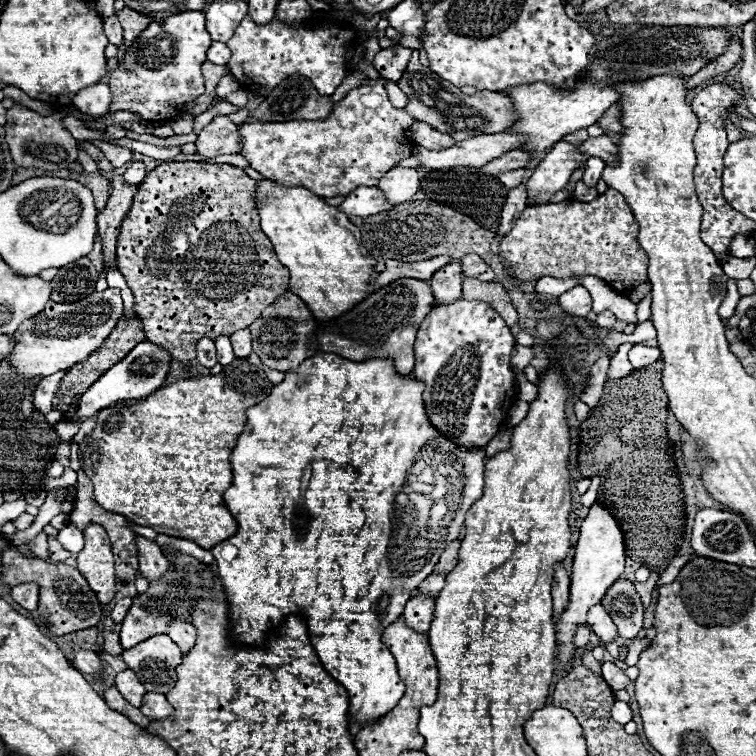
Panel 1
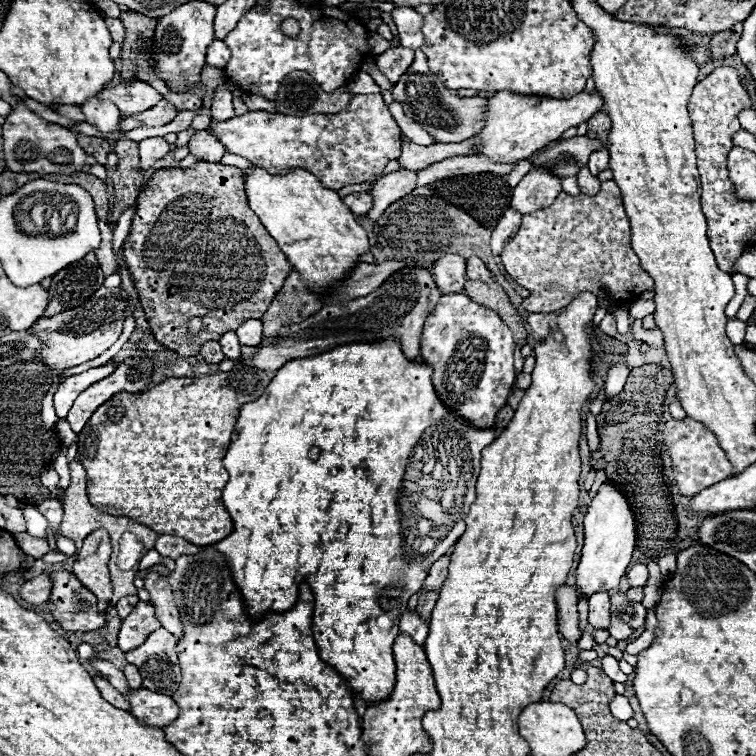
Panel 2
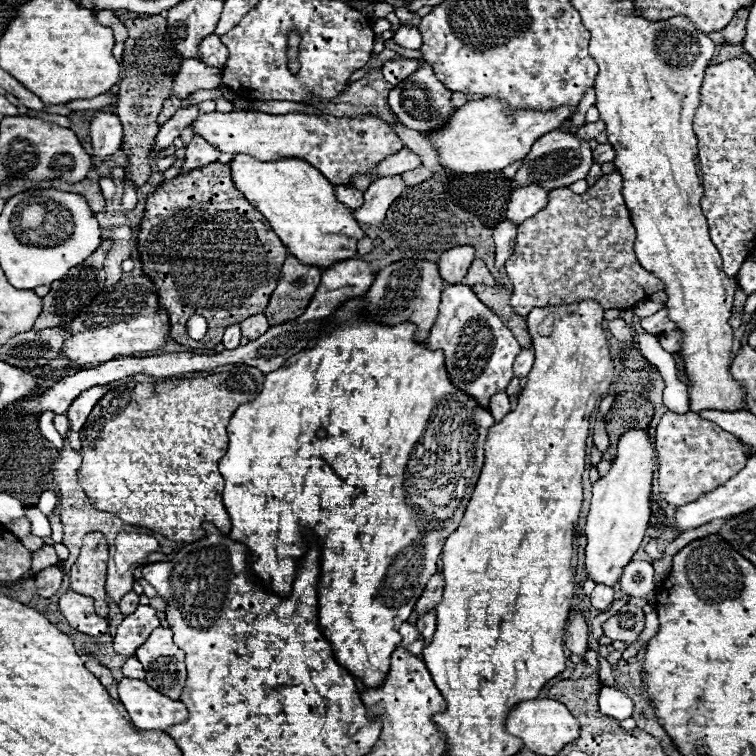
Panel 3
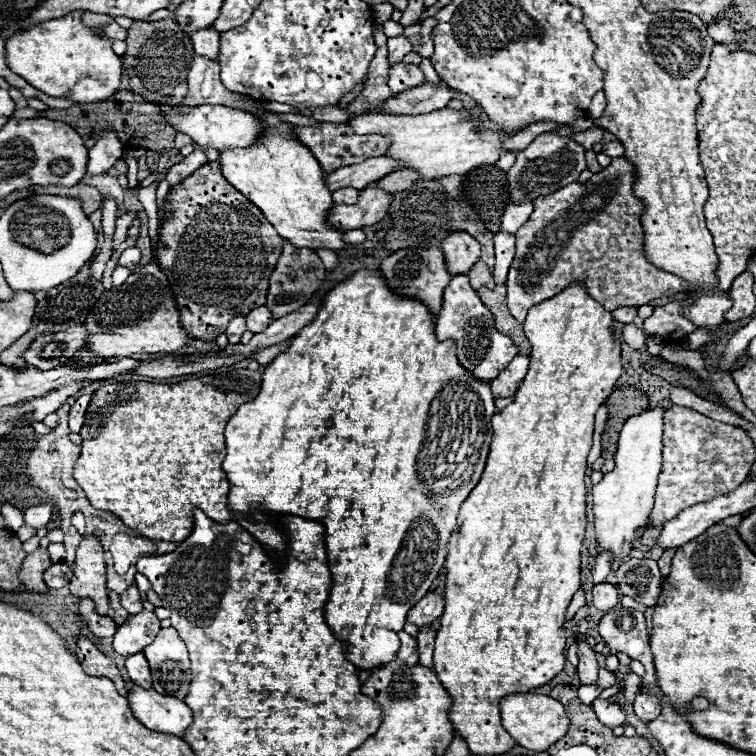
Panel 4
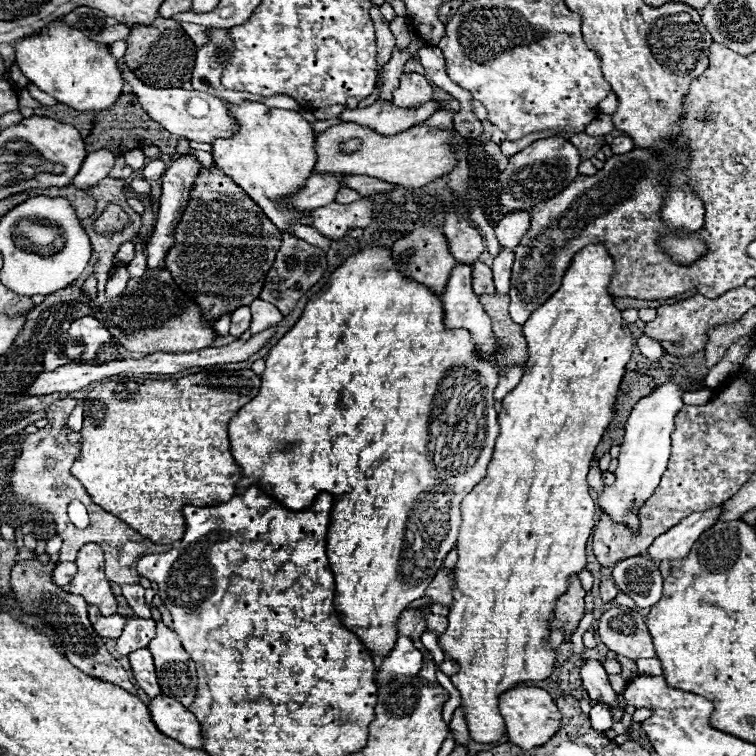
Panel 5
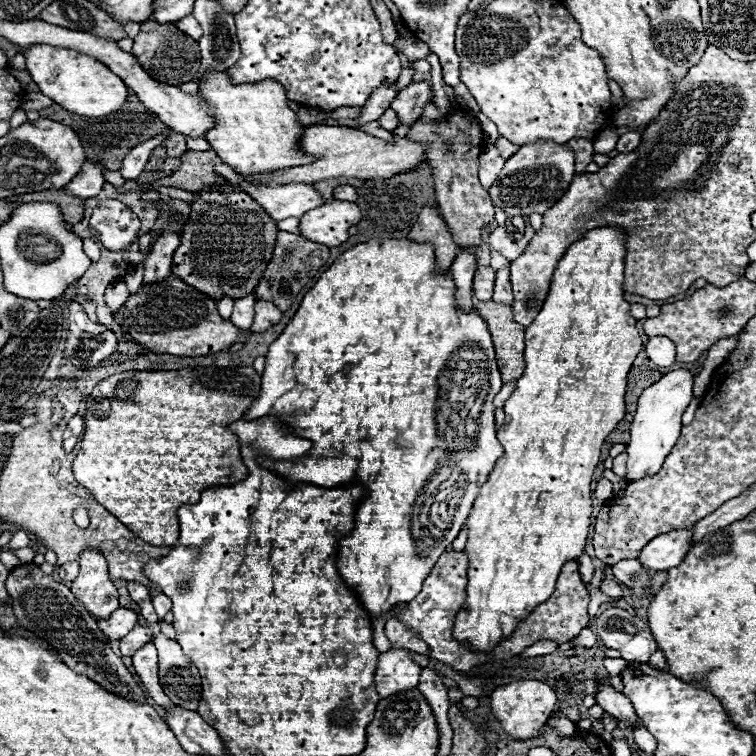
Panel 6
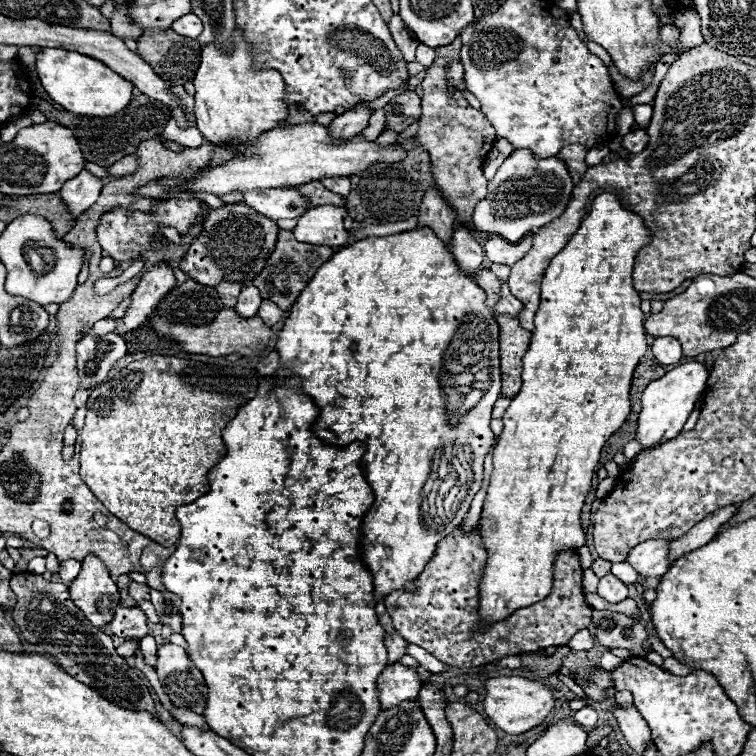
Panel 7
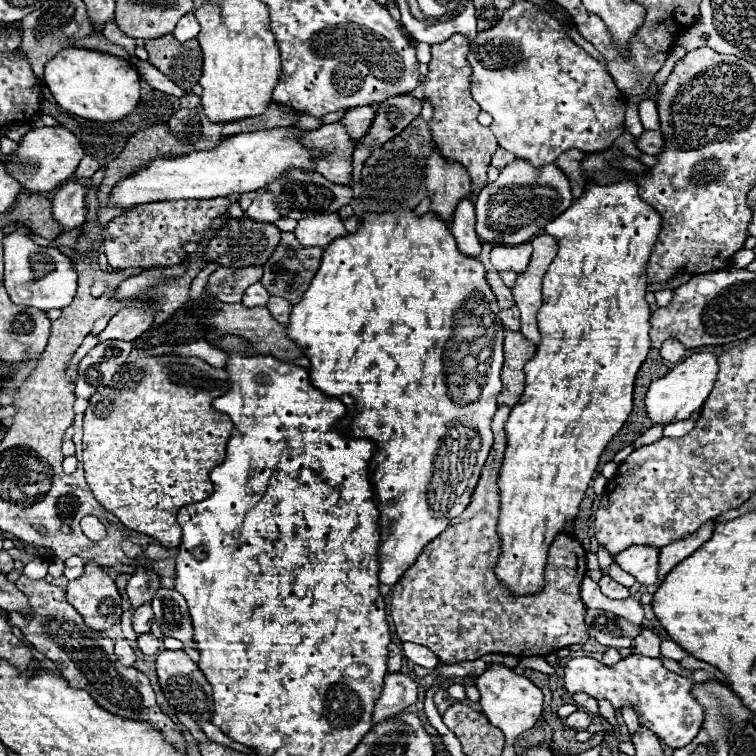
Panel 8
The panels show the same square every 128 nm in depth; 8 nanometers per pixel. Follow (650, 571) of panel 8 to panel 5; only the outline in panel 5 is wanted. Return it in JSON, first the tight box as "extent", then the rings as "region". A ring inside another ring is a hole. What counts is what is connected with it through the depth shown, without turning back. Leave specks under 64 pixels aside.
{"extent":[648,506,720,562],"region":[[[720,506],[706,510],[704,514],[690,514],[688,518],[684,518],[684,522],[672,526],[672,530],[668,530],[666,534],[660,534],[648,548],[650,560],[654,562],[682,560],[684,554],[690,552],[696,538],[700,538],[704,530],[714,526],[718,514],[720,514]]]}

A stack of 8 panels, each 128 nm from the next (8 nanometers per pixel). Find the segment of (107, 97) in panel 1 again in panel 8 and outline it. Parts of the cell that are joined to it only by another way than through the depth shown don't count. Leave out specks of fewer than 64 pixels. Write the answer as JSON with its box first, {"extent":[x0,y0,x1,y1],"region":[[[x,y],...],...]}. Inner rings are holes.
{"extent":[52,180,86,232],"region":[[[76,180],[66,182],[66,186],[62,186],[58,194],[52,198],[52,216],[60,224],[62,232],[70,232],[84,222],[86,214],[84,200],[86,200],[86,186],[82,186]]]}

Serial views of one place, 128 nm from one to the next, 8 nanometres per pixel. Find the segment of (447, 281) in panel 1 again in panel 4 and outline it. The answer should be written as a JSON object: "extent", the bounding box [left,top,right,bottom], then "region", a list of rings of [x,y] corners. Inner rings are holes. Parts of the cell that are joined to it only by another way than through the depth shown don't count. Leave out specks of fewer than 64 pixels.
{"extent":[442,232,480,274],"region":[[[450,232],[442,240],[442,252],[446,256],[450,274],[466,274],[476,260],[480,260],[480,244],[468,232]]]}

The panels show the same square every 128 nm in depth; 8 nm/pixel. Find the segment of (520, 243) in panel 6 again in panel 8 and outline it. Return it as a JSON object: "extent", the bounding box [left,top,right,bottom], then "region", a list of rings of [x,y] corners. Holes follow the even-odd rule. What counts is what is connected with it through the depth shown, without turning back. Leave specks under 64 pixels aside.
{"extent":[490,244,532,272],"region":[[[532,244],[524,246],[494,246],[490,252],[490,262],[498,272],[526,272],[532,256]]]}

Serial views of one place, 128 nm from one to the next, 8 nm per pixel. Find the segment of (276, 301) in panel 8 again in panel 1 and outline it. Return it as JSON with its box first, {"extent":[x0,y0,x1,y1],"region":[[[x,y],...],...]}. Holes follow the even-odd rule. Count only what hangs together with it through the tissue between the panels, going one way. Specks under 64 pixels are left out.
{"extent":[232,330,252,358],"region":[[[238,330],[232,336],[232,346],[234,346],[234,354],[238,358],[248,358],[252,352],[252,338],[250,338],[250,330]]]}

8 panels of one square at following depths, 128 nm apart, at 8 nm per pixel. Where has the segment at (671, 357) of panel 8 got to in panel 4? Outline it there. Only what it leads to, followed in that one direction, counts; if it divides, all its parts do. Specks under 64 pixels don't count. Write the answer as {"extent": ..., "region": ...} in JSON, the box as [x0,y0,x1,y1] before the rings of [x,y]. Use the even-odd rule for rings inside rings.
{"extent":[622,324,646,350],"region":[[[626,324],[626,326],[622,328],[622,336],[624,336],[624,342],[626,342],[630,348],[634,348],[634,350],[644,350],[644,348],[646,348],[646,336],[644,336],[644,332],[642,332],[638,326]]]}

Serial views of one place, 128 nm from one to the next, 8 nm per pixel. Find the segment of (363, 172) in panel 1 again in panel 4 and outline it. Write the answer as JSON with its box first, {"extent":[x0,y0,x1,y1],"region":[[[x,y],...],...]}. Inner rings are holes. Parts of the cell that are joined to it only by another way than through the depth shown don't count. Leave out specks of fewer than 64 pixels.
{"extent":[158,102,388,172],"region":[[[162,102],[158,108],[160,108],[164,120],[176,132],[190,136],[198,146],[204,146],[204,148],[216,148],[216,150],[244,148],[244,146],[254,144],[256,142],[254,138],[260,134],[260,124],[258,124],[256,116],[250,112],[236,110],[236,108],[228,108],[228,106],[220,106],[220,104],[200,104],[200,106],[190,108],[190,112],[186,112],[186,114],[180,112],[180,104],[168,106],[166,102]],[[324,122],[320,126],[310,126],[310,128],[296,126],[296,134],[298,134],[300,142],[312,150],[316,160],[322,164],[324,172],[332,172],[340,166],[352,166],[356,162],[364,162],[364,158],[384,156],[384,150],[388,150],[388,138],[384,138],[380,134],[358,136],[352,130],[348,130],[348,122],[346,124],[328,124],[328,122]]]}

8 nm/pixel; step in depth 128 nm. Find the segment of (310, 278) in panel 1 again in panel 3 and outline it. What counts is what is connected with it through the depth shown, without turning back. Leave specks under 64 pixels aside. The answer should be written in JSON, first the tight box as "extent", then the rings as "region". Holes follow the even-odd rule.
{"extent":[230,154,364,268],"region":[[[236,154],[230,170],[236,188],[264,214],[272,230],[300,262],[328,268],[356,254],[356,244],[364,232],[352,218],[352,210],[336,200],[334,186],[306,160],[280,158],[276,162],[262,162],[248,154]]]}

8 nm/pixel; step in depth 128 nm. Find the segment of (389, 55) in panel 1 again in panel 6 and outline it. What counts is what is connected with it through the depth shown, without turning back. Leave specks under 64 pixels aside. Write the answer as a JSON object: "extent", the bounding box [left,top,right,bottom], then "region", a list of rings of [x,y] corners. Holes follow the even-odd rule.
{"extent":[390,82,432,124],"region":[[[412,82],[410,86],[398,92],[390,108],[398,114],[400,124],[412,124],[416,122],[416,118],[420,118],[430,98],[432,98],[432,90],[426,82]]]}

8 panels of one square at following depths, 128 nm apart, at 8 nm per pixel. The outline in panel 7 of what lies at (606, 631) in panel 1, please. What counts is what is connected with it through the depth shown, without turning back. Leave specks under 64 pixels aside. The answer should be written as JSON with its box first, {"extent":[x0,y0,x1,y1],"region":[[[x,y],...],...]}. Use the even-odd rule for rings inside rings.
{"extent":[598,574,628,604],"region":[[[606,574],[606,576],[600,578],[598,594],[600,594],[602,598],[606,598],[608,602],[616,604],[616,602],[622,602],[624,598],[628,598],[628,588],[626,588],[626,584],[620,582],[616,576]]]}

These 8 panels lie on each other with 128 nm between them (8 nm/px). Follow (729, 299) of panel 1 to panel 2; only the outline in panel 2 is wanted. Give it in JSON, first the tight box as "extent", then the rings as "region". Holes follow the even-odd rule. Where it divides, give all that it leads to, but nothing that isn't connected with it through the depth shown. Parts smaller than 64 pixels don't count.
{"extent":[726,274,750,318],"region":[[[732,274],[732,278],[734,278],[736,294],[734,294],[734,298],[732,298],[730,306],[726,308],[728,318],[734,318],[734,316],[736,316],[736,312],[738,312],[738,308],[740,308],[740,304],[742,304],[742,302],[744,302],[744,298],[748,296],[748,280],[750,280],[746,274]]]}

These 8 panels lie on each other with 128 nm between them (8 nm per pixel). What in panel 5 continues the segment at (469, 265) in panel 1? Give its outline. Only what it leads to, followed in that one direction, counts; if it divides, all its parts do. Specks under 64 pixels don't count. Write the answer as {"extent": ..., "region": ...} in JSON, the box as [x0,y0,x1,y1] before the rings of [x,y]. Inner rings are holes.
{"extent":[472,262,494,296],"region":[[[476,262],[472,272],[472,280],[474,280],[474,292],[478,296],[482,294],[494,294],[494,284],[492,284],[492,270],[490,266],[486,266],[484,262]]]}

